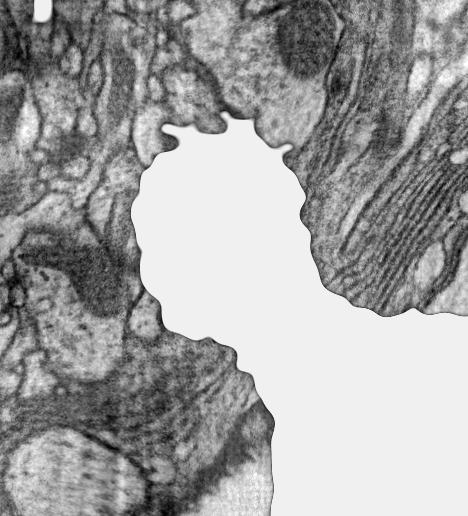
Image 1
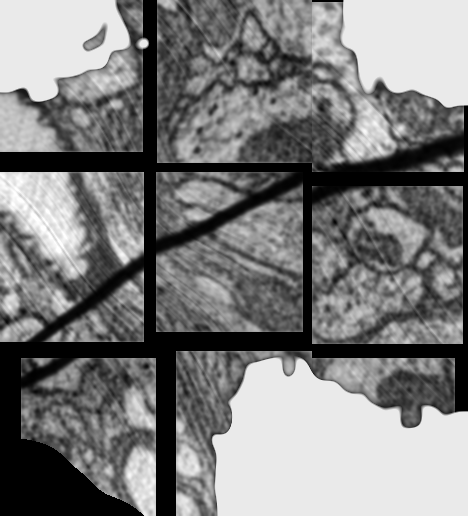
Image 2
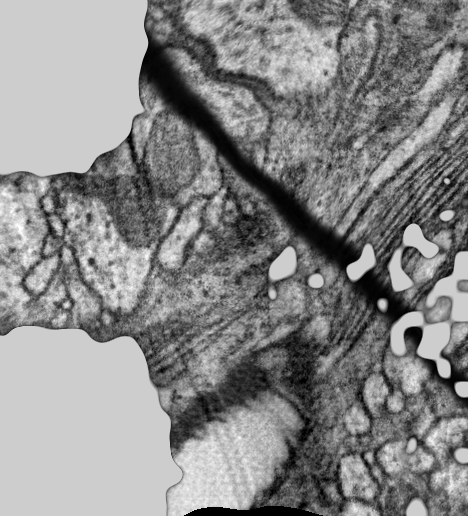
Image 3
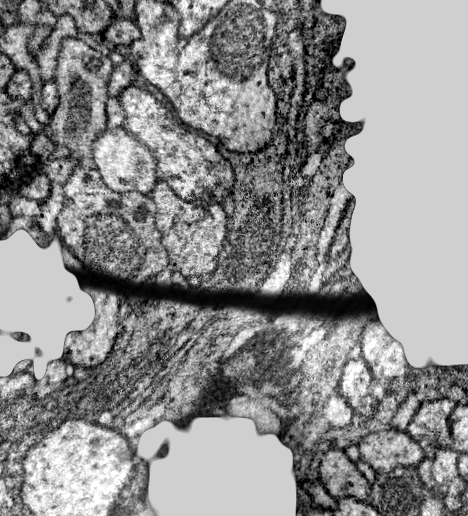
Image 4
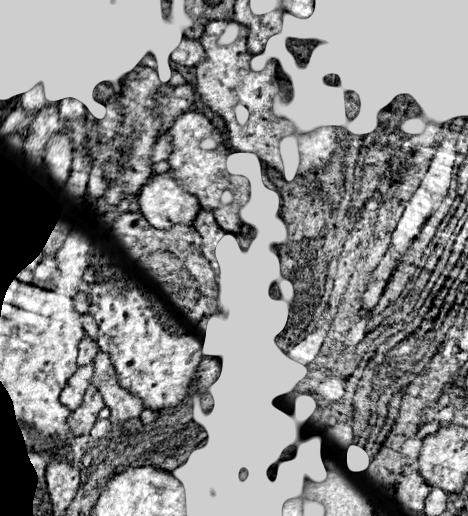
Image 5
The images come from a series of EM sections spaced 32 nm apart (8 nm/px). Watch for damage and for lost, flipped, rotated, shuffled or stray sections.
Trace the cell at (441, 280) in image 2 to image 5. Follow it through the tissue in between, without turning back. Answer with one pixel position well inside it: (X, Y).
(181, 99)

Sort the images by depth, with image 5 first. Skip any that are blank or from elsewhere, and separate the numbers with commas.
5, 3, 4, 1, 2

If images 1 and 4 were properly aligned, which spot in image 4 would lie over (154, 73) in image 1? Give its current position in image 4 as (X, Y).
(113, 96)

